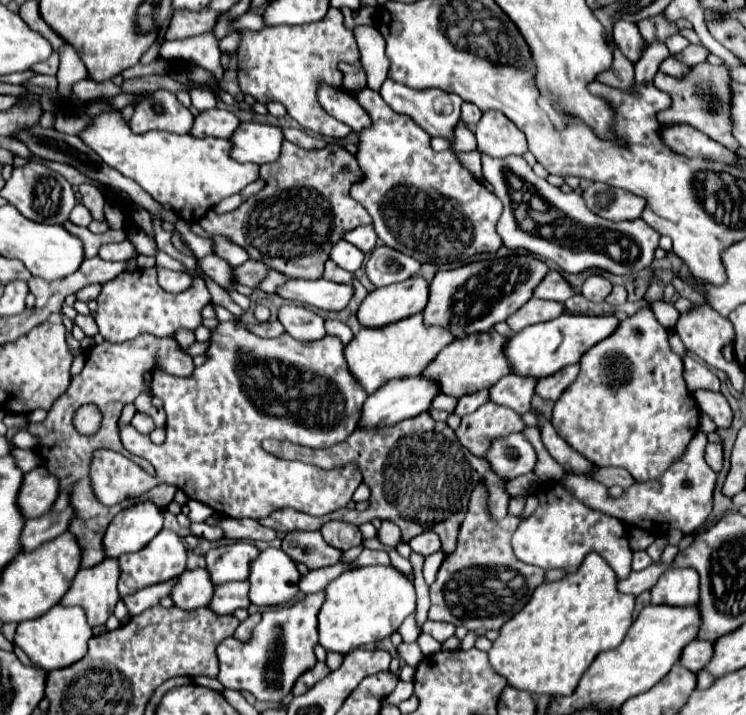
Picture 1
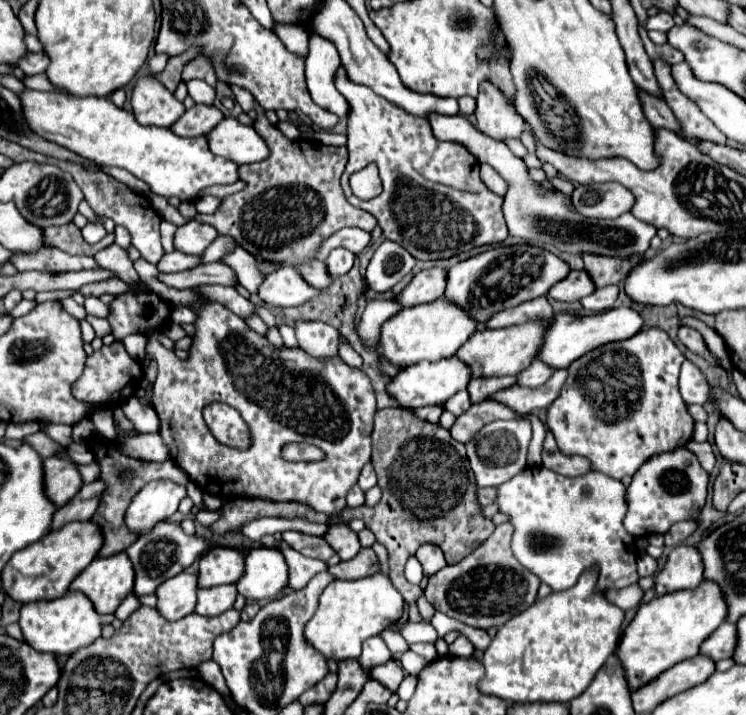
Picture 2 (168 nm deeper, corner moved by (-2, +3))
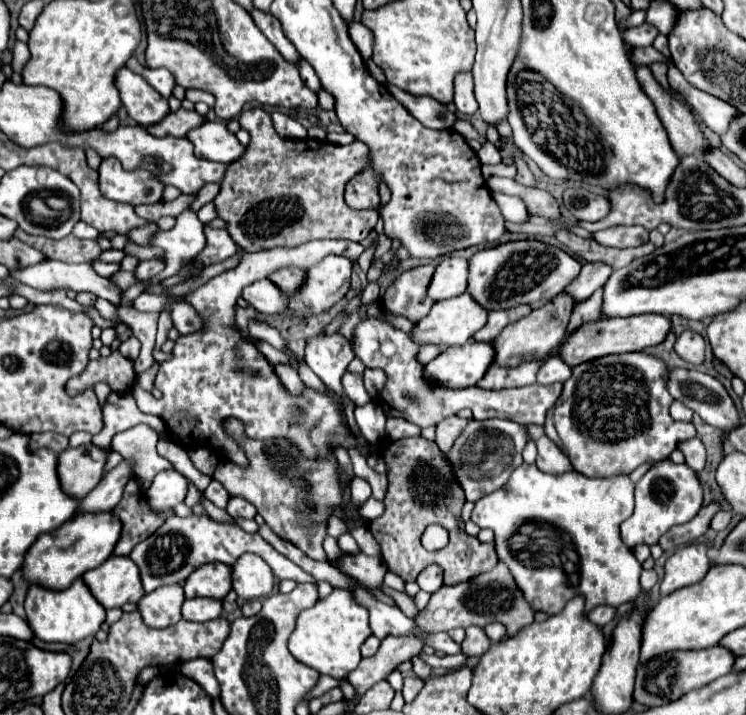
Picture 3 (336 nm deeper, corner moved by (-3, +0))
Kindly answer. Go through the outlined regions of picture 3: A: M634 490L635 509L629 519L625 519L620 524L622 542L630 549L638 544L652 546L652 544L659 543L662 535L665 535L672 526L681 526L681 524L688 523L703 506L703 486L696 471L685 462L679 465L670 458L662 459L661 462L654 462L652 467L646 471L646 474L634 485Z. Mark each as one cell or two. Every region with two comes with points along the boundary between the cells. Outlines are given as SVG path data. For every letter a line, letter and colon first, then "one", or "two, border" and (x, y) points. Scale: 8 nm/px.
A: one

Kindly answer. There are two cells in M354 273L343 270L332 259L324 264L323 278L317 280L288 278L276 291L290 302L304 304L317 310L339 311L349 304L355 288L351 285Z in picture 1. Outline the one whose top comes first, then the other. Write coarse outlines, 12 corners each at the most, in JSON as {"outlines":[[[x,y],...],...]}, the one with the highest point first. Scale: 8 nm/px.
{"outlines":[[[332,259],[324,264],[323,278],[351,284],[354,273],[343,270]],[[288,278],[290,302],[332,312],[347,307],[351,284]]]}

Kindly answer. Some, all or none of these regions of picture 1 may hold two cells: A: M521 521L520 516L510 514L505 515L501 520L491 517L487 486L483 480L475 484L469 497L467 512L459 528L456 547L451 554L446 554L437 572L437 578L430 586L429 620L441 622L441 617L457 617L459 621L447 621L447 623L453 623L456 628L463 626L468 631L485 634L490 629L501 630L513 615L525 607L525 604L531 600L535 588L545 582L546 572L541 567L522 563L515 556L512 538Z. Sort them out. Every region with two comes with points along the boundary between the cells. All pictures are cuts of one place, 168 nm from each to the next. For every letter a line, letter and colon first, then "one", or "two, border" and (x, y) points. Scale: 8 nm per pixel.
A: one

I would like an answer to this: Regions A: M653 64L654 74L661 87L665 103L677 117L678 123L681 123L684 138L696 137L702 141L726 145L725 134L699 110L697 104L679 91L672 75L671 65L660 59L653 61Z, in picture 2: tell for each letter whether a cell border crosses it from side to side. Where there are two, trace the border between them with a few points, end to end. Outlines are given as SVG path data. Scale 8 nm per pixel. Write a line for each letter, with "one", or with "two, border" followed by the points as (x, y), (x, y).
A: one

